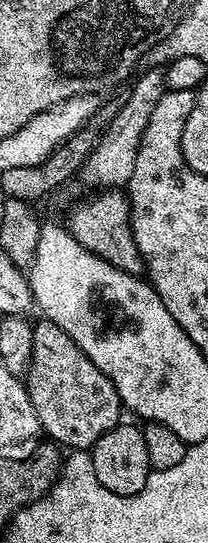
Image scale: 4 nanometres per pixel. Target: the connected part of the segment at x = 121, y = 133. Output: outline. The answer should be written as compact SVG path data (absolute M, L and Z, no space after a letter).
M149 66L144 70L146 72L141 77L138 75L132 81L133 89L127 92L119 114L115 114L115 122L109 124L94 146L93 153L85 159L85 165L79 173L79 181L81 180L83 187L93 188L89 190L115 190L128 185L131 170L135 170L135 154L139 154L143 130L151 118L152 111L155 110L155 102L159 102L159 98L163 98L167 90L165 74L160 67Z

